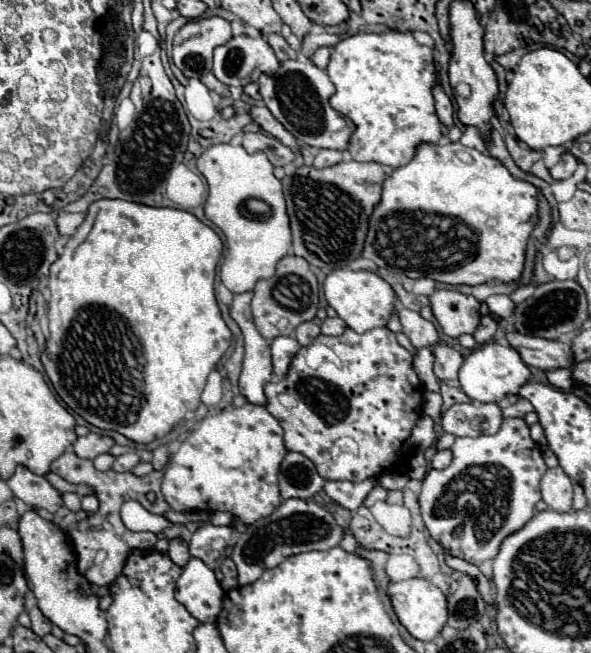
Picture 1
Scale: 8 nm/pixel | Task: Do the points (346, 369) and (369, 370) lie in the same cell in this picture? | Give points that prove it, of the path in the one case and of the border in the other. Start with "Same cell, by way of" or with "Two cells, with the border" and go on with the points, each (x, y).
Same cell, by way of (350, 378), (357, 370)

